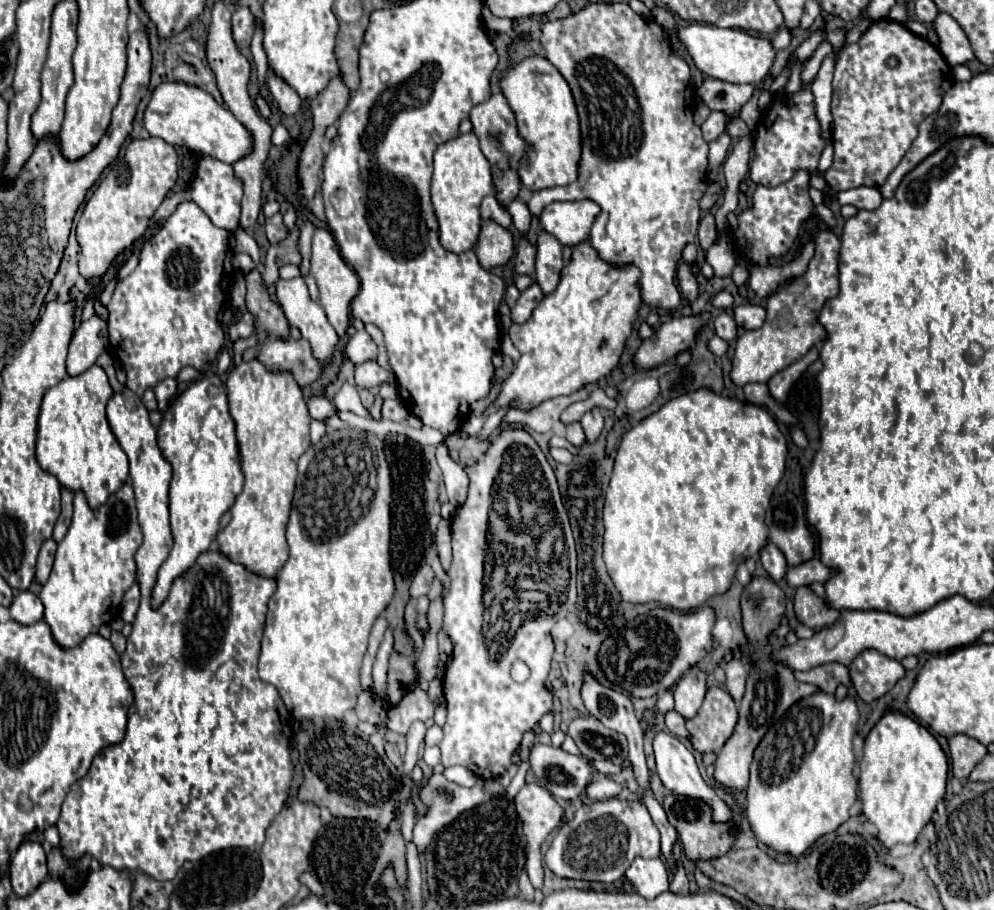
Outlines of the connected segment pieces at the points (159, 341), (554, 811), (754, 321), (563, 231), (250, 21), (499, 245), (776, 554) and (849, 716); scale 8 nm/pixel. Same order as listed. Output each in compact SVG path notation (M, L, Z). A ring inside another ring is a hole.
M183 200L165 226L143 246L139 266L133 270L133 274L123 278L123 282L115 288L111 304L107 306L111 344L109 354L123 364L127 372L125 386L129 390L133 390L137 396L143 396L143 392L153 388L157 382L175 378L183 366L193 366L201 374L213 366L225 342L219 312L223 308L223 300L227 304L227 290L233 274L235 268L233 250L229 246L229 232L215 228L195 202Z
M525 784L515 798L515 808L523 820L523 832L529 840L529 862L527 874L535 890L543 888L543 864L541 864L541 842L549 832L557 828L563 818L563 808L557 800L539 784Z
M743 304L735 308L735 322L745 330L761 328L765 322L765 308L759 304Z
M593 200L553 202L543 210L541 226L563 246L575 246L589 238L591 224L597 218L599 210L599 204Z
M237 8L233 12L233 38L239 48L249 48L255 30L255 18L249 8Z
M483 220L481 234L473 250L479 258L479 264L489 270L493 266L505 264L513 256L513 236L493 220Z
M769 542L769 544L761 550L761 564L763 564L765 572L767 572L775 582L779 582L781 578L785 578L787 562L785 562L783 552L781 552L775 544Z
M815 692L797 700L781 720L769 728L755 750L747 786L747 818L763 844L791 856L801 856L819 836L837 830L849 818L849 810L857 800L857 778L853 776L853 738L857 734L857 722L859 710L853 696L837 700L833 694Z

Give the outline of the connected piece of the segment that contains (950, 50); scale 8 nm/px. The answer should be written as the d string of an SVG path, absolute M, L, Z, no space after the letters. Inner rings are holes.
M939 12L935 20L935 28L939 36L939 52L949 64L963 64L963 62L975 60L975 54L969 46L965 32L949 14Z

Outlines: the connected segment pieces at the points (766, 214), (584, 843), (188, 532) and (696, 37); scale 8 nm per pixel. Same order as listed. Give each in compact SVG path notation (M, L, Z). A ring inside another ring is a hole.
M799 170L791 180L775 188L757 186L753 192L753 206L739 214L737 240L743 246L749 246L751 260L763 266L767 264L769 256L781 256L791 248L801 224L811 216L811 208L813 202L809 198L809 174L805 170Z
M609 798L593 804L583 804L575 812L575 818L557 830L545 854L545 862L557 876L563 878L615 882L623 878L635 856L653 858L659 854L659 830L655 828L645 804Z
M209 374L179 396L175 396L163 414L157 428L157 442L163 456L171 462L173 480L169 488L169 512L173 530L173 548L169 558L163 562L153 588L151 604L159 606L173 580L185 572L201 552L205 552L219 532L221 516L231 508L237 494L243 488L243 470L239 456L239 440L235 436L235 420L231 420L227 390L219 376Z
M692 22L687 28L679 28L677 36L687 46L703 74L731 84L761 84L775 60L775 48L771 40L751 36L735 28L718 28L711 24Z

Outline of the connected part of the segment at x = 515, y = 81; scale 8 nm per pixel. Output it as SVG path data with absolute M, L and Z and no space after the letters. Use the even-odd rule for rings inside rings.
M531 56L507 72L499 86L517 116L519 134L529 142L527 156L519 166L521 182L531 192L573 184L579 178L579 156L583 148L575 100L561 72L549 60Z

